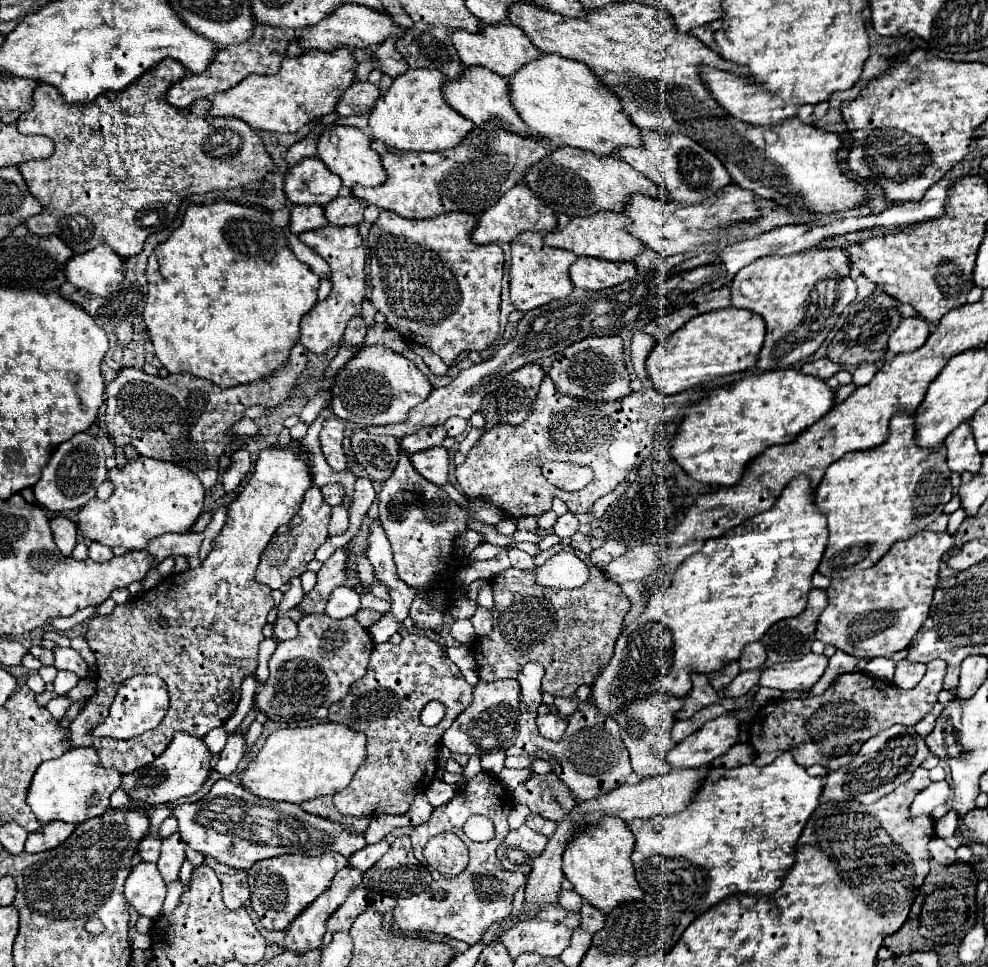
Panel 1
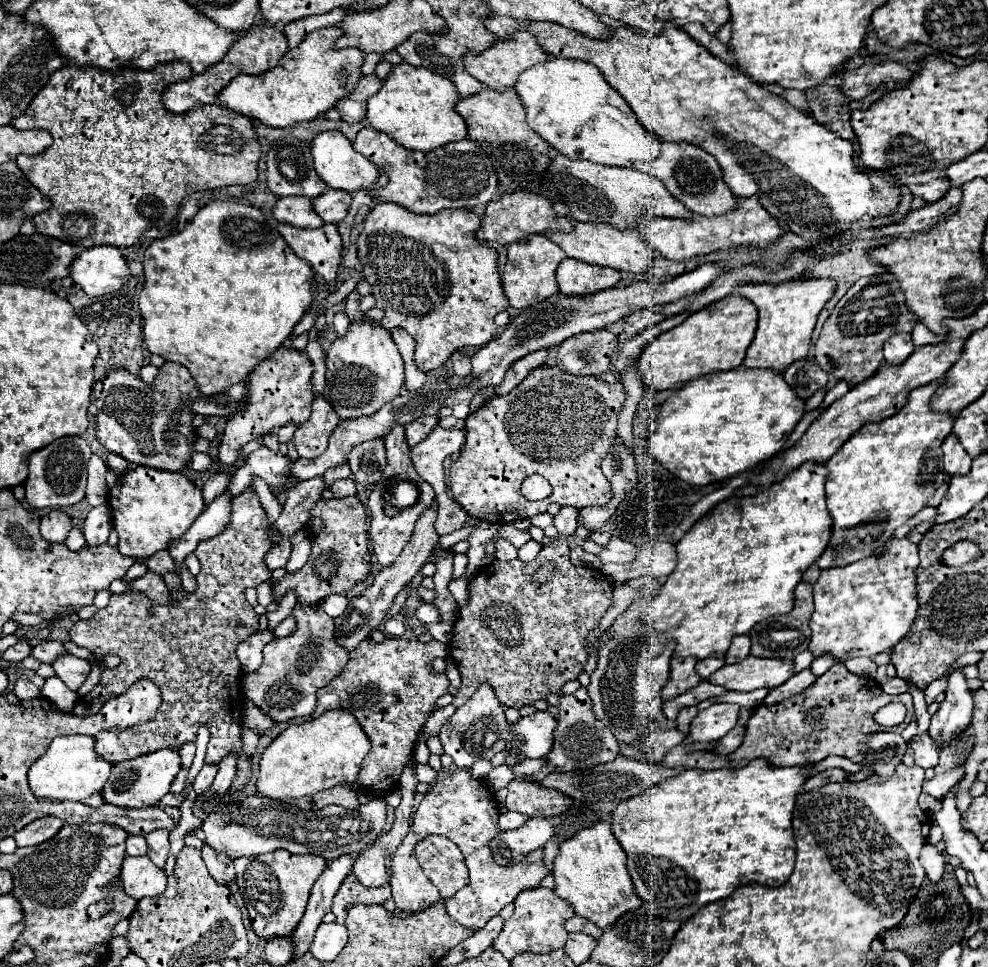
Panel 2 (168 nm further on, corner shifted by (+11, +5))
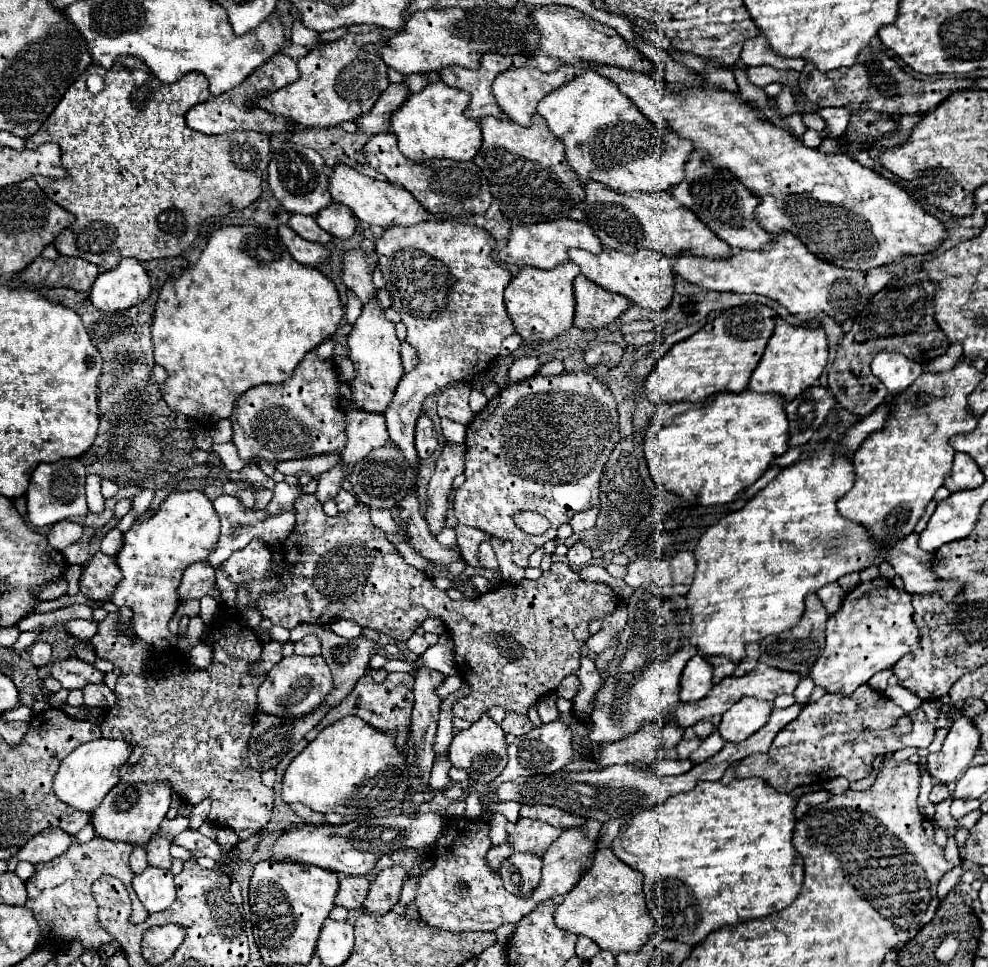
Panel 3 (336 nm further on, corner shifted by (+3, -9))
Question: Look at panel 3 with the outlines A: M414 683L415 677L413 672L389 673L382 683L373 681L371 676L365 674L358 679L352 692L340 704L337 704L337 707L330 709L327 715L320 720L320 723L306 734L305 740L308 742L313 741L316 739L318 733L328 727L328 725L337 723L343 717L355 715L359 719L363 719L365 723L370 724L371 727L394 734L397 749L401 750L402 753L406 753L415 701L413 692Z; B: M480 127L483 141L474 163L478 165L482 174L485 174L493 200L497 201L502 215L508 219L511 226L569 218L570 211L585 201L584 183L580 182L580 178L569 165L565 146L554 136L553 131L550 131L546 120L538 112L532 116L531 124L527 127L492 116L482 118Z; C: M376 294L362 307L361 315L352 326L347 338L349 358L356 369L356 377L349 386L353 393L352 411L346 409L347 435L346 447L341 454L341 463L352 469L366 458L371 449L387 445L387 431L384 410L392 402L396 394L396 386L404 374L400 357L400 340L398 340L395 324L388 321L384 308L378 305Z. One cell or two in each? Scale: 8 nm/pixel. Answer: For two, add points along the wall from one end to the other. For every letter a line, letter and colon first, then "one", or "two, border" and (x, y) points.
A: one
B: one
C: two, border (352, 405), (354, 404), (369, 413), (382, 414)

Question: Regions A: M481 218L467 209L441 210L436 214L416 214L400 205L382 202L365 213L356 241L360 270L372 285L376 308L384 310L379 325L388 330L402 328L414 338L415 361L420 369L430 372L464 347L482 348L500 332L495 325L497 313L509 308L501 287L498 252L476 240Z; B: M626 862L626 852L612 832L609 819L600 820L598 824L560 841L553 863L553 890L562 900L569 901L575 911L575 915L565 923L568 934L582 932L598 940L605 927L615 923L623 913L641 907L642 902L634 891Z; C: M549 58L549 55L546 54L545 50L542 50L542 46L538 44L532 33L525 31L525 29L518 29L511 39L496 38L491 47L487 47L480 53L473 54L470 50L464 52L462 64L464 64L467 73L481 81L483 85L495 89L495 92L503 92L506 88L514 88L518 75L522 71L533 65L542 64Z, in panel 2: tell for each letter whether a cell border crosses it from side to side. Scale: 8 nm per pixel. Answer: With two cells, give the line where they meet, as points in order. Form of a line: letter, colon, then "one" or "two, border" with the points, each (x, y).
A: one
B: two, border (575, 914), (591, 920), (603, 930)
C: one

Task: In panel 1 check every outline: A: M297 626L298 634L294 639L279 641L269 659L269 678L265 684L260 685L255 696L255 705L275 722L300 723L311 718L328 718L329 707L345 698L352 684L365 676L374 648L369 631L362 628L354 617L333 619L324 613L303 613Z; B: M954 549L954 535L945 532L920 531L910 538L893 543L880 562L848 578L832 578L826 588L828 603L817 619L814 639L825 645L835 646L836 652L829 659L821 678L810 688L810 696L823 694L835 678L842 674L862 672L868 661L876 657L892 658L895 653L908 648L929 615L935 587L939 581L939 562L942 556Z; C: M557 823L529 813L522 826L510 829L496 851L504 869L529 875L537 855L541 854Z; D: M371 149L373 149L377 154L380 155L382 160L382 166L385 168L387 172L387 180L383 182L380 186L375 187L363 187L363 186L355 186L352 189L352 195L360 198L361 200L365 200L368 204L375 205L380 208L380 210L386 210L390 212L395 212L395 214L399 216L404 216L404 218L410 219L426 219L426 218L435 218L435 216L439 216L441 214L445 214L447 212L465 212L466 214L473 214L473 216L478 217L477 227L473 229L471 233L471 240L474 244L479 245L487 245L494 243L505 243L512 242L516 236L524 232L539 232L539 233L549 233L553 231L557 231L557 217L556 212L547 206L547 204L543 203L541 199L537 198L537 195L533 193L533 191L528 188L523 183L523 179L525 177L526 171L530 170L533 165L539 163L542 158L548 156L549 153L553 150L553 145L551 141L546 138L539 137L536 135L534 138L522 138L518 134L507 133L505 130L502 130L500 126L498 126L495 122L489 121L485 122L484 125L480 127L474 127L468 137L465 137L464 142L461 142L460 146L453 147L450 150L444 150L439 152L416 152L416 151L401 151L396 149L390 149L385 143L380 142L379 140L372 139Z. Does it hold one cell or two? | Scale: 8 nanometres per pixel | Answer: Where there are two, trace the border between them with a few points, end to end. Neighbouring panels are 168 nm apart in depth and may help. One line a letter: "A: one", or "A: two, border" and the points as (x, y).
A: one
B: two, border (838, 650), (840, 649), (853, 656), (863, 657), (868, 660)
C: two, border (524, 822), (527, 826), (547, 838)
D: two, border (522, 182), (513, 185), (478, 217)

